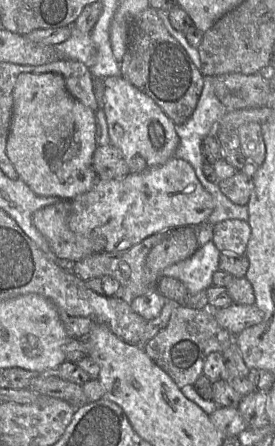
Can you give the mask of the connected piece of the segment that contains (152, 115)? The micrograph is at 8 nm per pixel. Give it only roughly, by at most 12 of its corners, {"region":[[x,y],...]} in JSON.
{"region":[[122,76],[104,78],[111,145],[130,173],[164,164],[175,124]]}

